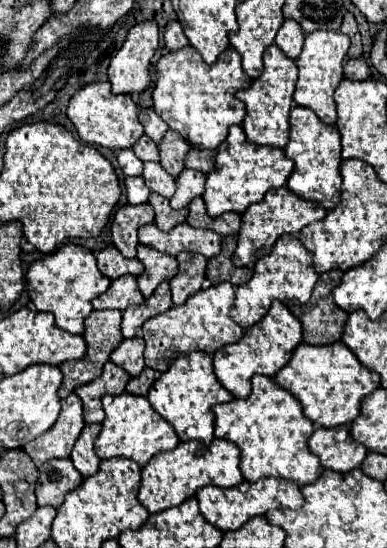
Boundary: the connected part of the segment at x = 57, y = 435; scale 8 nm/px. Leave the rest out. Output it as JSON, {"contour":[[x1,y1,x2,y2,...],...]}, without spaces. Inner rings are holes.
{"contour":[[72,393,62,399,62,413,52,425,52,429,24,445,24,451,34,457,36,465,42,467,46,461,54,457,70,457,70,451,82,433,84,419,82,419,82,401]]}

